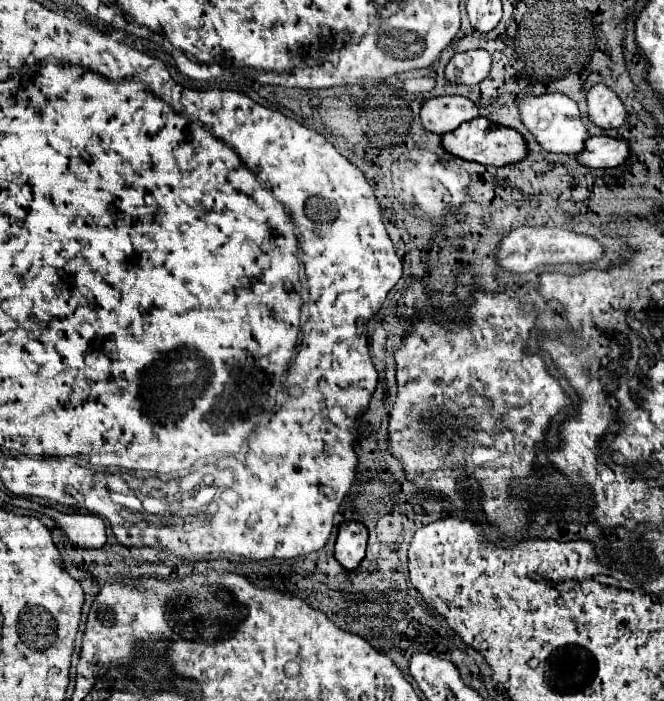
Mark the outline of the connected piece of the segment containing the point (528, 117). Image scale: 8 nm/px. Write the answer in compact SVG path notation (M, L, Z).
M561 93L523 97L523 101L519 101L519 117L523 119L523 125L533 133L537 143L549 153L577 155L583 151L583 143L589 137L585 125L581 123L581 115L579 115L575 101L569 99L567 95L561 95Z

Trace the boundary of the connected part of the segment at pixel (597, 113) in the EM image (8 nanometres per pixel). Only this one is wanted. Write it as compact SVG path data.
M599 83L587 93L587 117L601 129L615 129L625 121L625 107L607 85Z

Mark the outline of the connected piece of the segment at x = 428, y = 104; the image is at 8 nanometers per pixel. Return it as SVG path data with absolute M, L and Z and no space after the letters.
M433 97L433 99L427 99L421 107L421 125L431 131L431 133L437 133L437 135L443 135L443 133L449 133L449 131L455 131L461 123L465 121L471 121L479 117L479 111L477 107L473 105L471 99L467 97Z

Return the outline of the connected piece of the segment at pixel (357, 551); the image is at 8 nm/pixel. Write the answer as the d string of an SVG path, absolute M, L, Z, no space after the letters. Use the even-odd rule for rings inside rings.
M345 521L339 527L337 543L335 543L335 559L349 571L357 569L357 565L365 557L367 547L367 527L357 521Z

